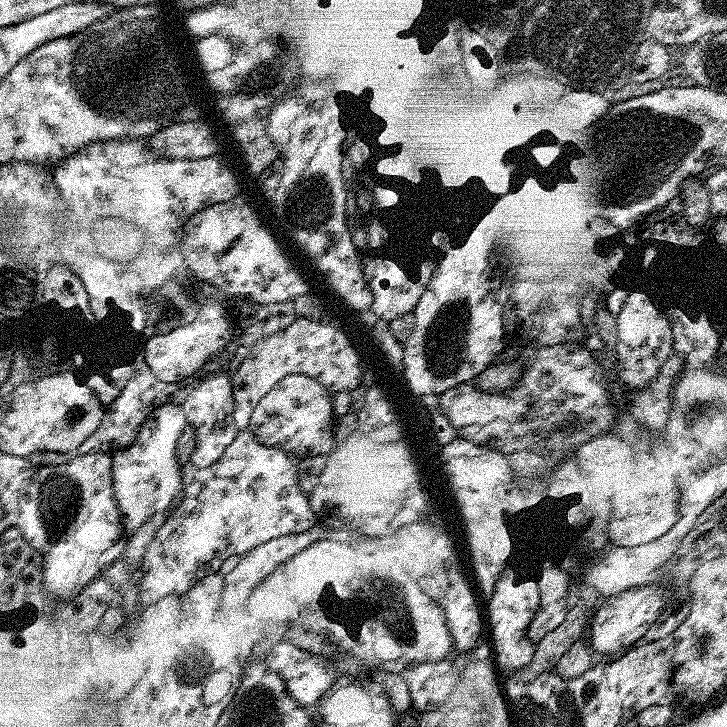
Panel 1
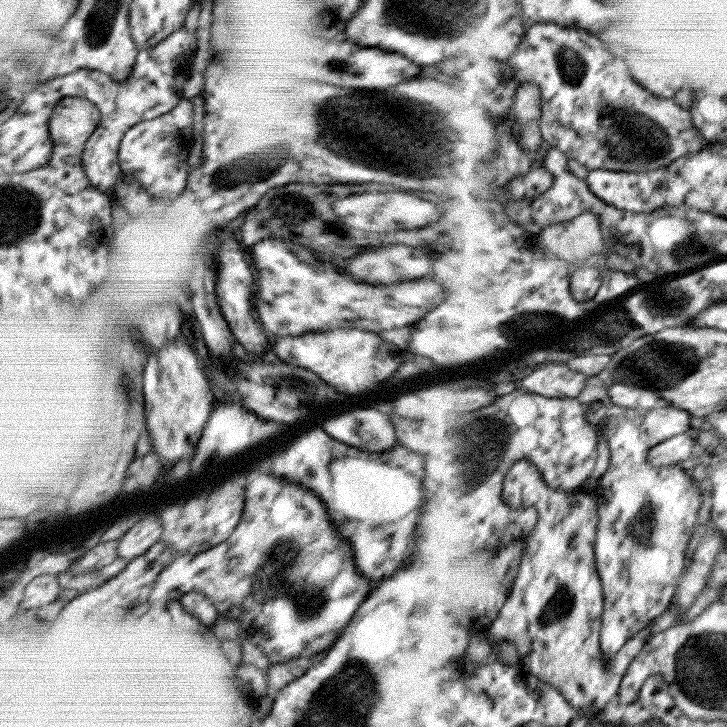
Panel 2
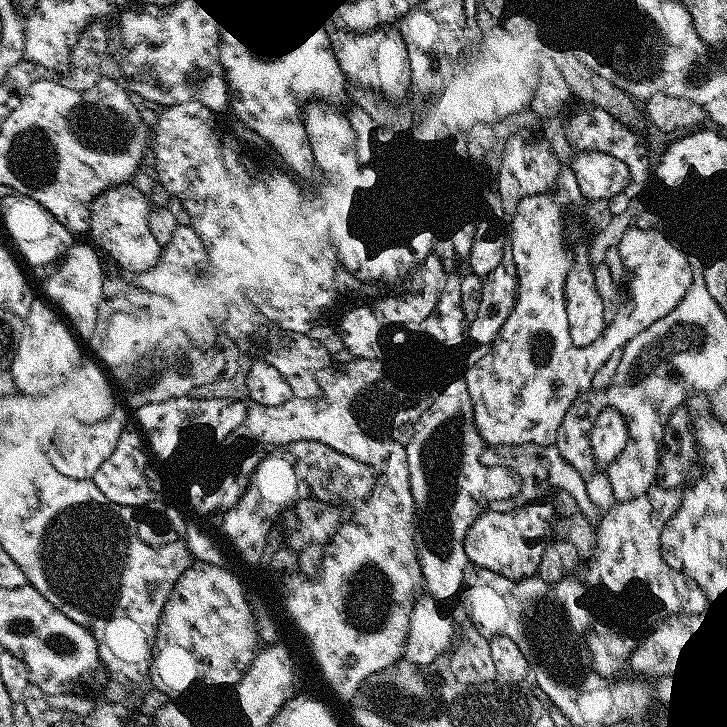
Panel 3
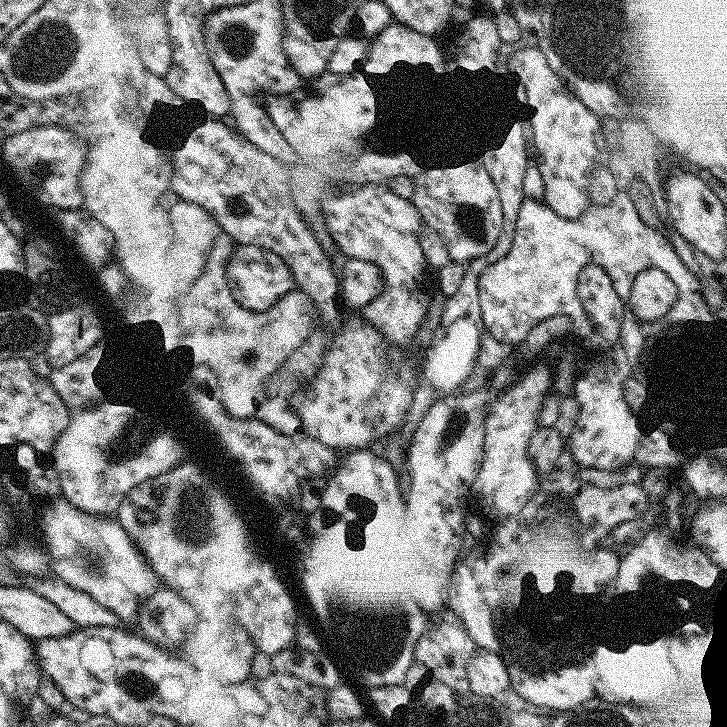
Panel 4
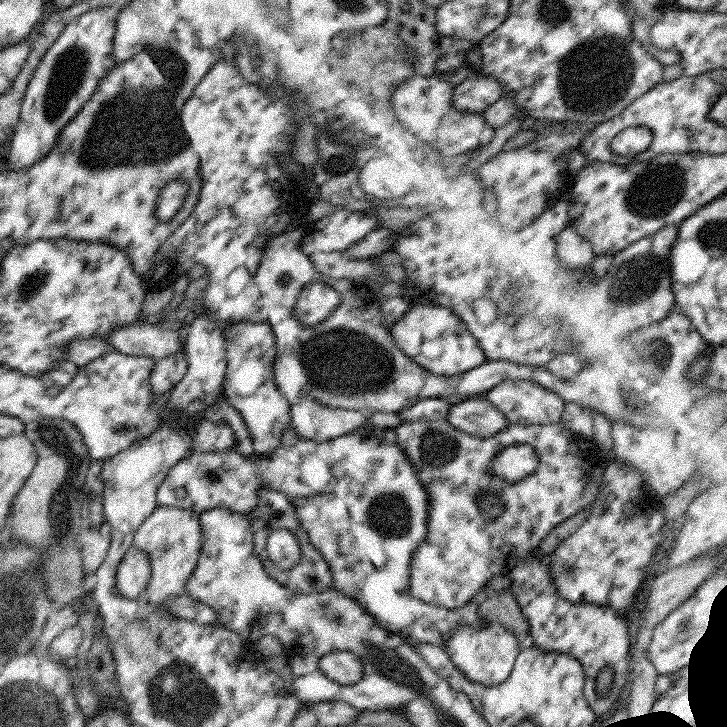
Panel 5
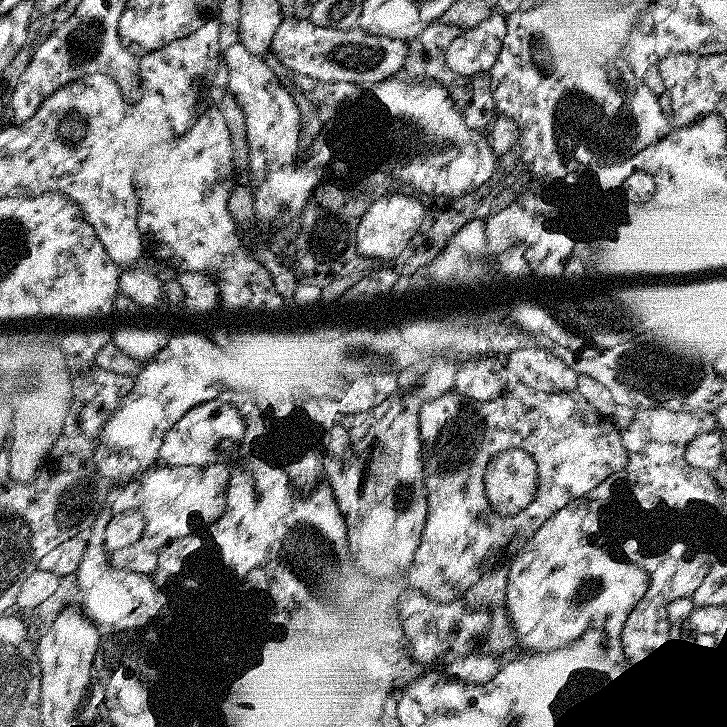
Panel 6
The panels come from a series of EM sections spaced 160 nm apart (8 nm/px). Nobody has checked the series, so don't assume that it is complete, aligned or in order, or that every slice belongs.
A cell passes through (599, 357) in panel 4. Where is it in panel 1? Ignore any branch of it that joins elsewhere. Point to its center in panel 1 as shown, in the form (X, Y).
(647, 336)

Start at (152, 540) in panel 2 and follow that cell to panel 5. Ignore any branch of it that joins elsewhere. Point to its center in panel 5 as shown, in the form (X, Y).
(135, 572)

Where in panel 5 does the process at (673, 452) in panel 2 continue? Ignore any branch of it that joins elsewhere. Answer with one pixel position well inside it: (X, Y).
(666, 461)

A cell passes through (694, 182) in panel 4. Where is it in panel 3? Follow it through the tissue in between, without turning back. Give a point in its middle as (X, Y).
(697, 158)

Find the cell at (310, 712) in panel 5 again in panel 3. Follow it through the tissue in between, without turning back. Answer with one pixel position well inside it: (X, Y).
(677, 451)

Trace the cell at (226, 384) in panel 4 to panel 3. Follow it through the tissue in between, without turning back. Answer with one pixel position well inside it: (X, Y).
(298, 356)

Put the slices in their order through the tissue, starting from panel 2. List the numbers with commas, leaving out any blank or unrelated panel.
2, 6, 5, 3, 1, 4

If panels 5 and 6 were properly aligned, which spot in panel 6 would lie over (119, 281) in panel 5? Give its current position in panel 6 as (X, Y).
(88, 253)

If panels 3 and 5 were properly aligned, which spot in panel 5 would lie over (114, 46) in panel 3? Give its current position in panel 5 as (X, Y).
(680, 74)

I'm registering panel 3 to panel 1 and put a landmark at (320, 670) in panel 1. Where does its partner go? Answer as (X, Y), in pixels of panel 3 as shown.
(391, 52)

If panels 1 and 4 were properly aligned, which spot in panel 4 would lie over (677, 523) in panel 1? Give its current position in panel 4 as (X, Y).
(689, 291)

